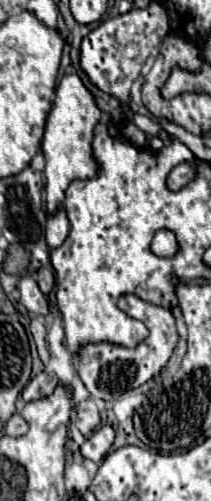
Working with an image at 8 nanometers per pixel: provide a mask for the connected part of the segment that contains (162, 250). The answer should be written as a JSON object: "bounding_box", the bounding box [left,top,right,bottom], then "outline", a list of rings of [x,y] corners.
{"bounding_box":[152,230,178,256],"outline":[[[158,230],[152,240],[152,252],[156,256],[174,256],[178,250],[176,238],[170,230]]]}

